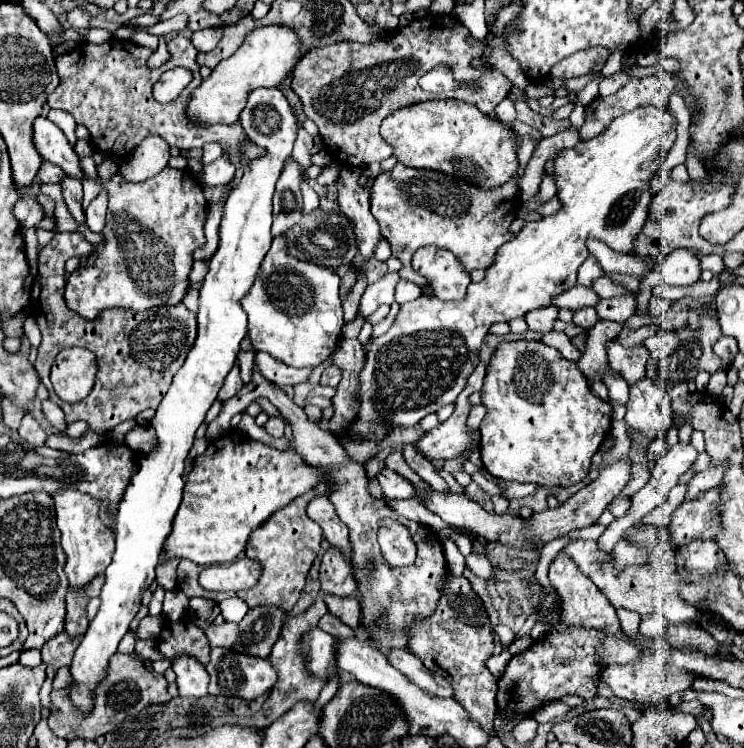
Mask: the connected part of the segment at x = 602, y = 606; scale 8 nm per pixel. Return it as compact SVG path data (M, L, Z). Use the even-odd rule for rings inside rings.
M562 551L550 563L550 583L552 587L556 587L558 595L562 597L562 615L566 623L572 623L576 627L602 629L602 631L608 631L608 635L614 635L616 631L620 631L616 609L608 603L608 599L600 593L600 589L578 569L578 565Z

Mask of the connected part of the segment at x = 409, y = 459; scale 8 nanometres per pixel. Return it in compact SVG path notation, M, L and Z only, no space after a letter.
M404 445L404 447L402 447L402 455L404 455L406 463L408 463L426 483L430 483L432 487L436 487L438 491L448 491L448 485L444 483L442 477L438 477L434 465L432 465L426 457L422 457L412 445Z

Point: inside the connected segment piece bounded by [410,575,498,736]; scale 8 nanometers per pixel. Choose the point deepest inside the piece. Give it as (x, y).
(455, 642)

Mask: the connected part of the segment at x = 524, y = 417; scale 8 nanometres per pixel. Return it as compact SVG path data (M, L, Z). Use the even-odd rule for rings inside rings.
M516 341L502 343L494 353L482 387L482 403L488 413L480 423L482 443L482 463L490 475L504 481L536 483L540 487L572 487L588 477L590 461L598 451L598 445L610 435L612 407L592 395L586 377L580 373L574 361L562 359L562 355L548 345L538 341ZM500 397L520 397L510 399L500 409ZM500 453L510 459L510 463L500 463Z

